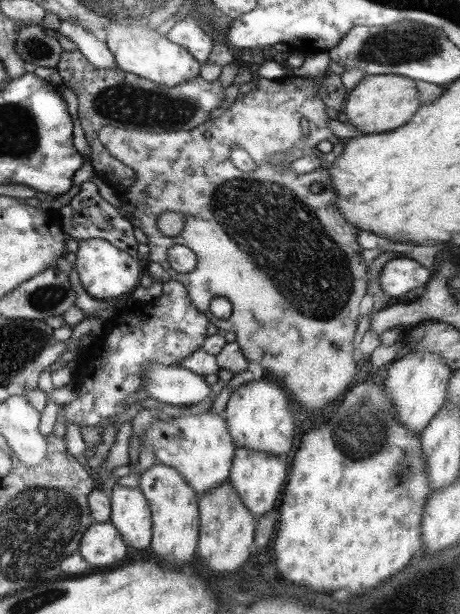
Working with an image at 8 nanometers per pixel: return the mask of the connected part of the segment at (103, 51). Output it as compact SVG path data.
M63 20L60 28L57 29L59 34L70 38L78 48L78 51L86 58L90 64L98 68L116 67L114 55L110 53L108 45L95 34L80 26L77 22Z

